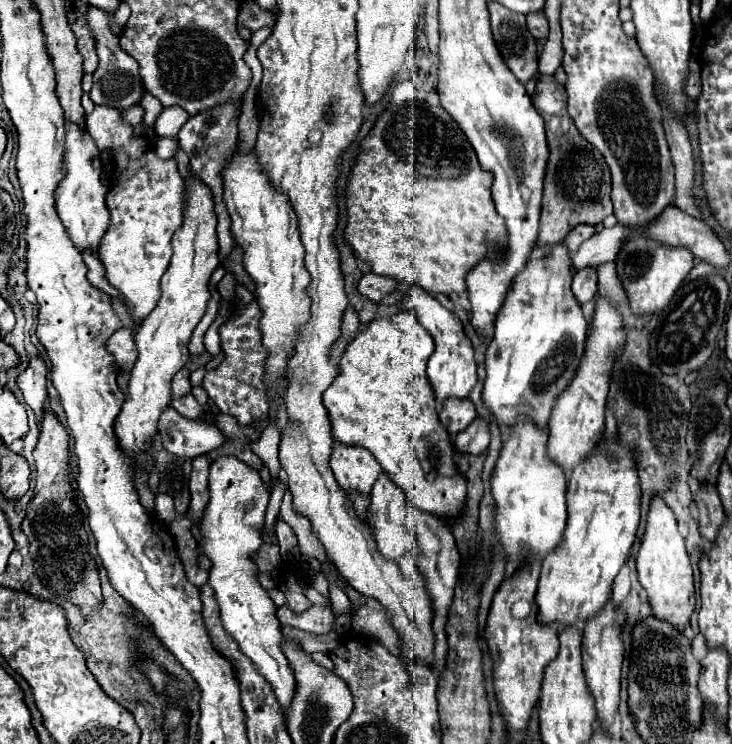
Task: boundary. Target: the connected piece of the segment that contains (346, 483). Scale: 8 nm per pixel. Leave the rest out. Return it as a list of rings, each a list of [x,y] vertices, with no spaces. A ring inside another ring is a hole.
[[[335,444],[331,454],[331,470],[343,490],[369,494],[377,476],[383,472],[375,456],[361,446]]]

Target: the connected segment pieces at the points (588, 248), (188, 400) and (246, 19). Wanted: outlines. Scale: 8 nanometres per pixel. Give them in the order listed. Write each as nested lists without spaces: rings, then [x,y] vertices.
[[[619,222],[613,228],[601,228],[601,230],[597,230],[571,256],[573,268],[599,266],[603,262],[615,260],[619,248],[623,246],[623,240],[627,240],[627,236],[629,236],[629,228],[625,224],[619,224]]]
[[[185,394],[185,396],[181,396],[181,398],[175,398],[175,400],[171,402],[171,406],[173,406],[181,416],[185,416],[185,418],[197,418],[197,416],[201,416],[201,412],[203,412],[203,408],[199,406],[199,402],[197,402],[191,394]]]
[[[246,1],[240,7],[237,25],[243,25],[251,32],[255,32],[267,24],[273,24],[273,22],[275,22],[273,14],[261,10],[255,1]]]

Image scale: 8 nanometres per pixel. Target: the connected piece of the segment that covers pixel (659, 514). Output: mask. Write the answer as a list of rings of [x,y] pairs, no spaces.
[[[659,498],[651,502],[647,514],[647,528],[637,556],[637,574],[639,574],[639,584],[647,592],[647,600],[651,604],[653,616],[657,620],[669,622],[673,628],[683,632],[695,610],[693,570],[685,550],[685,540],[677,530],[677,520],[673,512],[667,508],[667,504]]]

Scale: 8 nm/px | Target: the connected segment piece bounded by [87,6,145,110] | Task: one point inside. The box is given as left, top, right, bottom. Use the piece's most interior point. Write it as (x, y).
(116, 82)

